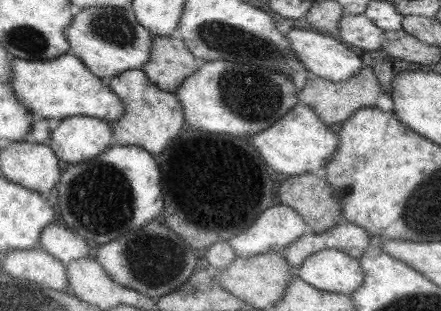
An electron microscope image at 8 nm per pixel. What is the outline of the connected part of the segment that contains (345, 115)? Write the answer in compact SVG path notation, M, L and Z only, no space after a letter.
M367 63L353 77L339 83L312 75L311 79L304 83L301 93L297 94L301 98L300 102L308 105L324 124L342 123L362 107L376 107L375 102L383 91L375 76L374 69L372 70Z

